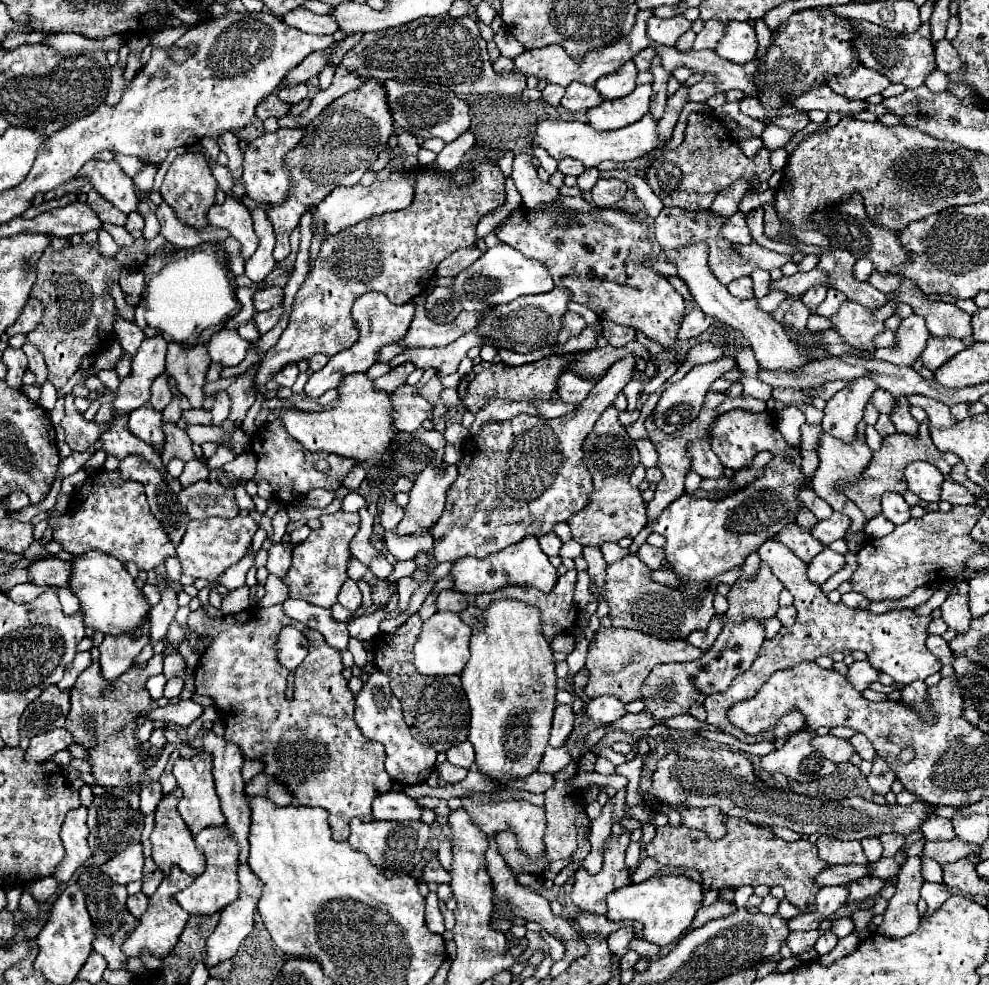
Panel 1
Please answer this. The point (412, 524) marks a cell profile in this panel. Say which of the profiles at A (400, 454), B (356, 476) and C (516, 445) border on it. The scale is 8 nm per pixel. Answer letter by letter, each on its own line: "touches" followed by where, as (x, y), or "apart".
A: touches (400, 520)
B: apart
C: touches (446, 496)

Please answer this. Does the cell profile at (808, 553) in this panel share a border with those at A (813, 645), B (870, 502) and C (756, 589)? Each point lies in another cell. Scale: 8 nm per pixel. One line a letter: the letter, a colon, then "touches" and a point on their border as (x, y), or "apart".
A: touches (790, 550)
B: apart
C: apart

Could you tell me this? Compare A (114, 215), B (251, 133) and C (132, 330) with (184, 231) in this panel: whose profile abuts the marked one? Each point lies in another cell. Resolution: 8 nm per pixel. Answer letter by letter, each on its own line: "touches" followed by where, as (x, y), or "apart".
A: apart
B: apart
C: apart

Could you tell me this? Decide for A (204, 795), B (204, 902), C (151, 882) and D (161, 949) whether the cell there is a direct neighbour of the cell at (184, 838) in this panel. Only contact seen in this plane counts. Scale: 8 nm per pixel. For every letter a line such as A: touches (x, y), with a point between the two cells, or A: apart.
A: touches (181, 815)
B: touches (201, 854)
C: touches (157, 866)
D: touches (181, 870)

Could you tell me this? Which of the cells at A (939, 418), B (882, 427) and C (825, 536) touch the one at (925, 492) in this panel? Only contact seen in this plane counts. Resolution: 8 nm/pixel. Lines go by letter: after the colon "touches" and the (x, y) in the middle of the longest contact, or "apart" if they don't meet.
A: apart
B: apart
C: apart

